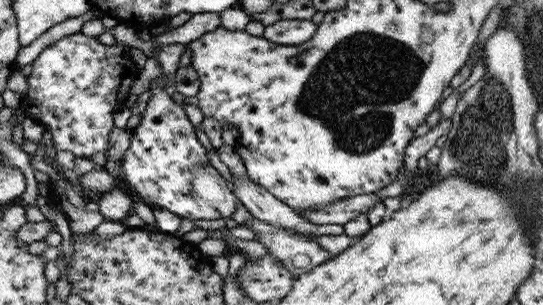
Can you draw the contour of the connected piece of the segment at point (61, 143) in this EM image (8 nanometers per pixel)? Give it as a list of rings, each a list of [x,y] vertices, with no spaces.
[[[78,31],[47,46],[30,64],[27,89],[17,108],[26,118],[40,122],[52,136],[54,150],[89,158],[96,152],[108,156],[108,134],[114,128],[112,116],[124,108],[139,68],[130,57],[131,46],[114,43],[106,46],[98,39]]]

